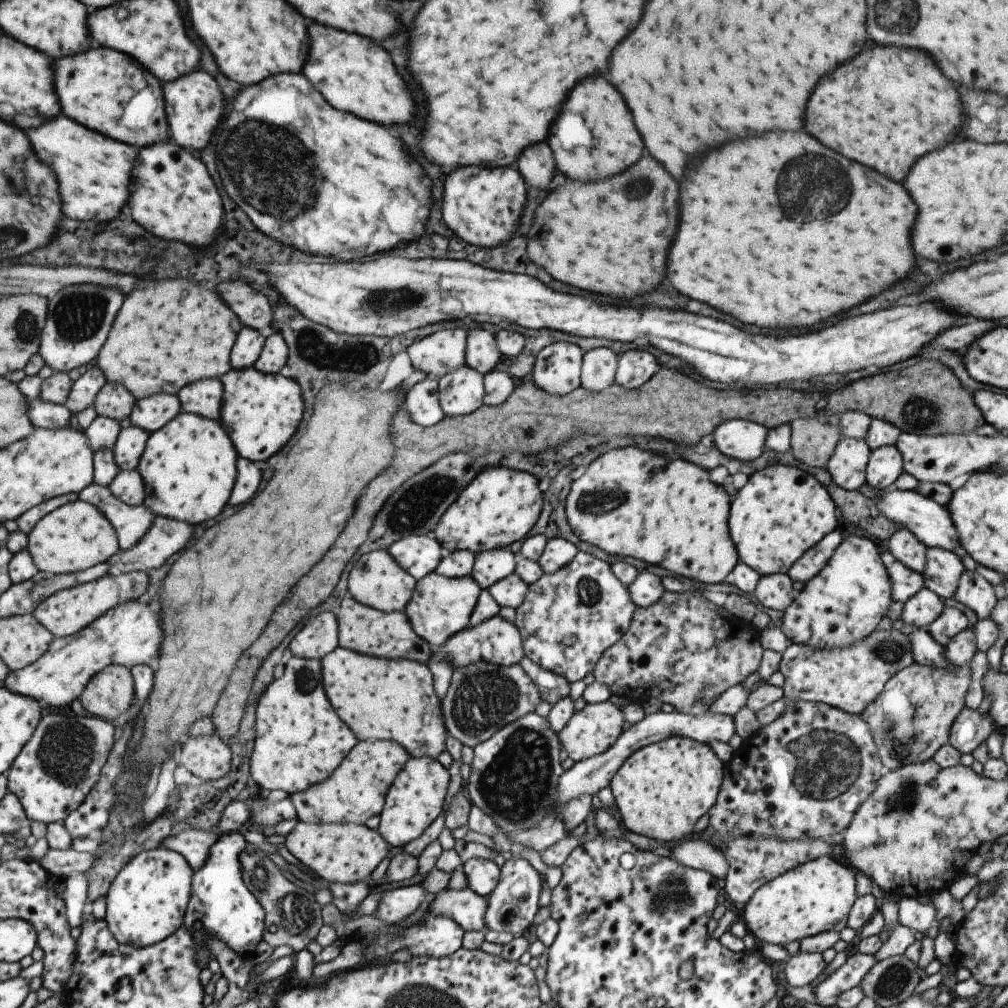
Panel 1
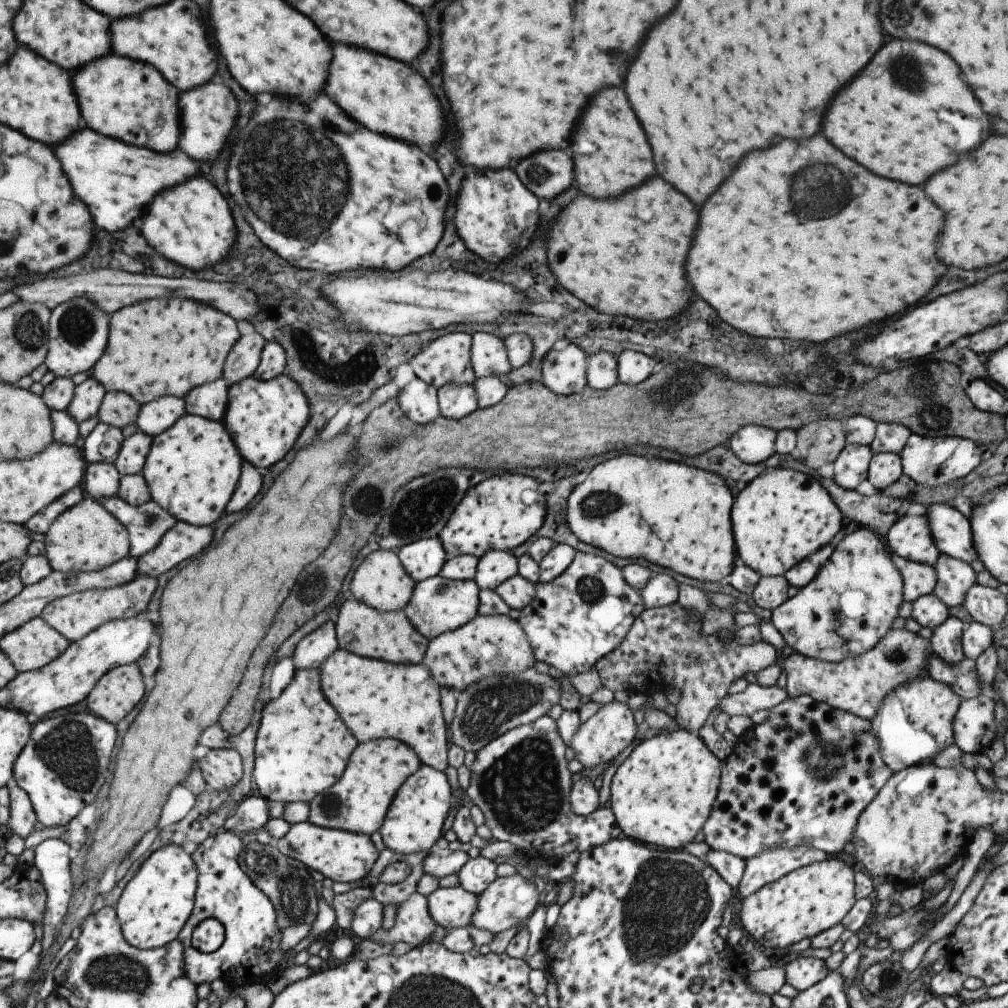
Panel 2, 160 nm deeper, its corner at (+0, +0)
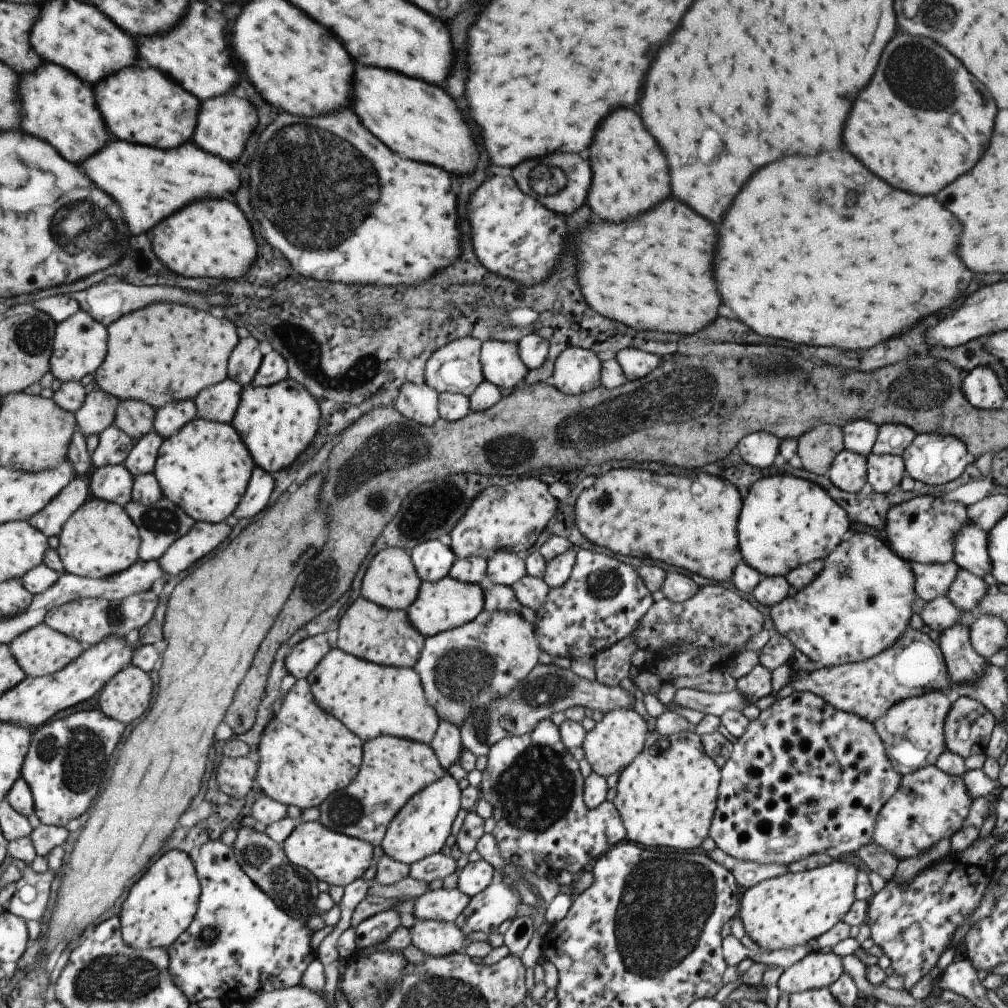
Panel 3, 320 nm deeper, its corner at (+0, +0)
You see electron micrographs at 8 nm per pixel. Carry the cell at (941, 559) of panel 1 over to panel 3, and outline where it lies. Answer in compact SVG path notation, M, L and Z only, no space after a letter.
M959 568L952 578L952 583L948 586L946 597L958 611L975 612L982 596L987 593L987 586L983 577Z

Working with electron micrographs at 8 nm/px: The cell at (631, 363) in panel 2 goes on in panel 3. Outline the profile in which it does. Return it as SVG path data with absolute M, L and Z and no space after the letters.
M626 348L617 351L615 359L619 363L627 381L643 378L661 361L661 358L657 355L634 348Z

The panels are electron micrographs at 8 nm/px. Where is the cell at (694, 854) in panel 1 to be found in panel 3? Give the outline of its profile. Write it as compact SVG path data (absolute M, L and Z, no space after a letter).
M736 861L731 872L736 884L748 889L759 884L762 880L784 875L788 872L788 866L777 863L758 865L749 861Z

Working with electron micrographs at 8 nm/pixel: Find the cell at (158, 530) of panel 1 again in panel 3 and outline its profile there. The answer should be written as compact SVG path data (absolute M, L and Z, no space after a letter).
M194 521L193 526L160 556L159 562L167 574L179 574L191 564L207 556L229 534L229 526Z

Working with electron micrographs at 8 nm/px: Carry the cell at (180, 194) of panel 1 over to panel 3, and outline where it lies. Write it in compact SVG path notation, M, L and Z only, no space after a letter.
M207 200L207 202L191 204L189 208L183 208L181 212L175 212L173 216L169 216L169 220L161 220L161 224L157 224L157 228L153 228L148 235L151 248L160 263L176 275L188 279L197 276L241 278L245 276L245 272L255 260L255 238L253 238L251 226L241 214L241 210L229 200Z

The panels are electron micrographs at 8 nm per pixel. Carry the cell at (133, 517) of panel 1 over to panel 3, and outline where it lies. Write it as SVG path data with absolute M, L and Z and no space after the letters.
M163 496L148 505L130 500L123 508L138 528L138 558L141 561L159 560L169 545L181 538L194 523L181 508Z

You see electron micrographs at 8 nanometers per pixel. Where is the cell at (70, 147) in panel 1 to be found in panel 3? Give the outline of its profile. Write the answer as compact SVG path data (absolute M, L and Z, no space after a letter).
M111 142L101 152L85 160L81 168L87 174L86 177L97 184L97 188L109 192L109 196L117 200L133 236L148 234L159 220L167 218L193 200L219 198L225 192L235 192L241 184L241 178L233 166L209 152L203 152L201 148L195 148L191 142L173 150L155 150L129 142Z

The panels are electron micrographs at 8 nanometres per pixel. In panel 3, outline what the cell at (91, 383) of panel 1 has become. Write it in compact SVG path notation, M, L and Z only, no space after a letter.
M90 386L79 411L73 414L77 429L86 437L88 434L98 435L102 430L114 424L118 398L101 389Z

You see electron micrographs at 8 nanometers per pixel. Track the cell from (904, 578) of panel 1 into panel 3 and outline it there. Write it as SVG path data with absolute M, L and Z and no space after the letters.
M953 560L946 563L911 563L910 567L915 577L914 593L925 603L946 596L948 586L959 570Z

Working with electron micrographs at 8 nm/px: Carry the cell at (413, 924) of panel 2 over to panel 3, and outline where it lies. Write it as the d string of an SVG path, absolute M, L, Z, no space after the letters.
M415 920L416 923L408 930L412 945L429 957L461 953L472 942L455 923Z

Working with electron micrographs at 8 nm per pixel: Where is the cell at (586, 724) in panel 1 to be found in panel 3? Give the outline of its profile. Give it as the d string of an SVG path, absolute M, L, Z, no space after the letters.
M616 708L605 713L595 727L586 732L581 743L584 759L589 763L593 773L605 778L609 774L619 774L641 752L647 732L645 719L632 708Z

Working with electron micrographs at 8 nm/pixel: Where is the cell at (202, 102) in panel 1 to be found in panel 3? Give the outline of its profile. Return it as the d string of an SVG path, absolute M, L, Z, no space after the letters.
M235 94L207 99L199 108L197 130L193 132L193 144L197 144L205 152L211 152L227 162L233 162L241 156L247 144L247 138L251 136L255 126L257 126L257 114L255 114L255 108L247 100L241 100Z

